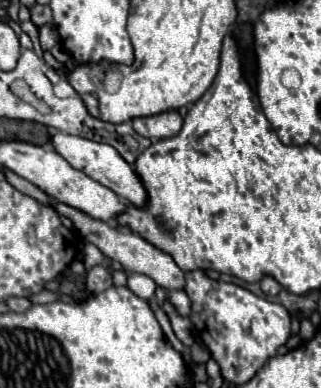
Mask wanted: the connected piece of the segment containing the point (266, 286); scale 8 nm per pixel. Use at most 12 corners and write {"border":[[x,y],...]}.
{"border":[[273,277],[261,279],[261,291],[275,297],[281,285]]}

